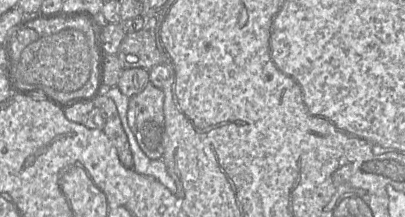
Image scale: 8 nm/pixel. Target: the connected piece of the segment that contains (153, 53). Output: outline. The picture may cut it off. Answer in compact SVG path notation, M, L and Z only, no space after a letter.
M157 16L147 17L142 29L126 33L117 57L124 69L143 68L147 71L164 63L163 55L156 43Z

